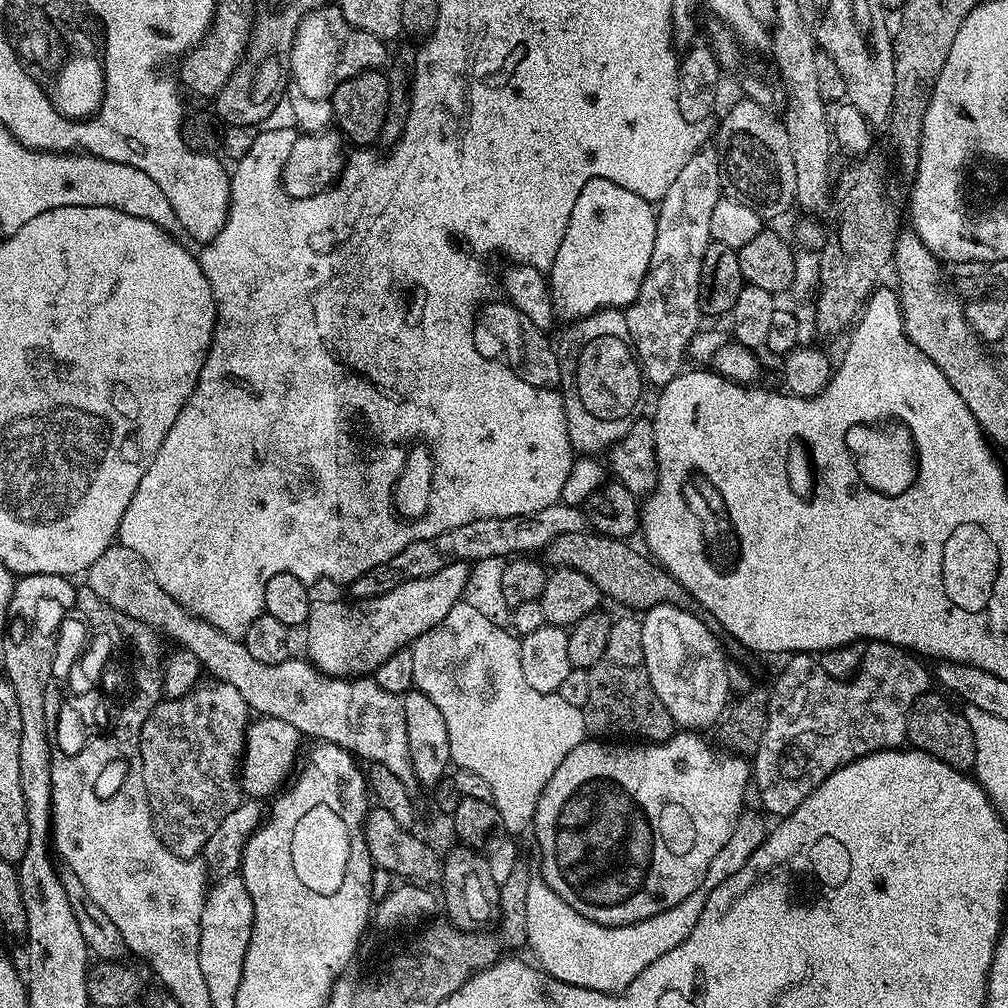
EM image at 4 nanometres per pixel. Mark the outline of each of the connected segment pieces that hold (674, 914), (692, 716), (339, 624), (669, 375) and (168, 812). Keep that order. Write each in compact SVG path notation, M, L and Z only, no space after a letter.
M745 810L735 830L730 834L730 842L718 850L714 862L710 862L710 870L706 878L690 894L690 898L682 898L678 906L670 906L670 910L662 910L662 914L654 914L639 924L628 924L625 928L605 926L578 914L574 906L566 906L544 877L533 874L530 878L530 890L526 893L526 930L528 931L527 947L532 948L535 963L545 972L552 973L554 978L566 980L570 986L584 984L624 984L627 988L634 978L638 978L636 968L643 970L650 962L658 962L662 954L674 950L694 930L698 922L698 914L702 914L702 906L706 906L709 892L730 874L742 870L746 866L746 858L758 850L766 835L765 817L759 811Z
M656 604L643 613L640 620L642 626L642 650L646 674L650 678L650 686L654 686L654 694L662 698L662 706L670 710L670 718L681 729L705 730L723 717L730 704L730 691L727 686L727 666L720 649L717 633L712 632L688 608L680 608L676 604Z
M454 562L450 566L446 566L446 570L438 570L438 574L402 582L402 586L394 586L394 590L367 600L368 640L360 640L360 627L364 624L364 612L360 609L363 607L359 603L340 604L337 606L336 612L332 608L313 606L306 621L306 628L309 628L307 659L319 672L324 672L328 676L355 678L375 673L376 668L382 666L382 662L386 662L386 658L390 658L390 654L409 647L413 640L426 634L426 630L434 630L434 626L438 626L438 622L442 622L442 618L446 618L446 614L450 614L450 610L456 604L461 603L466 590L469 569L467 564Z
M715 147L700 148L682 166L678 178L674 178L670 190L658 202L656 208L656 237L654 238L654 254L650 254L650 266L646 270L646 278L642 282L642 290L638 290L638 298L628 305L624 312L626 326L630 326L630 338L636 347L636 356L644 370L645 381L649 385L663 386L680 375L685 367L684 360L688 356L688 347L701 331L702 313L698 306L698 278L702 274L702 254L706 254L706 246L713 243L710 234L710 218L714 215L714 206L722 199L722 181L720 178L720 156Z
M201 683L184 696L161 699L161 704L159 701L145 715L140 731L142 778L152 811L151 824L172 856L199 857L210 834L218 830L222 818L226 818L226 814L230 814L242 802L238 769L244 755L244 733L250 723L250 709L246 698L242 698L234 686L210 683Z

